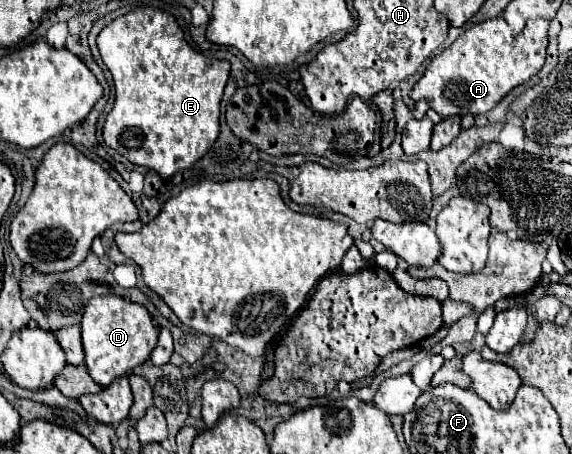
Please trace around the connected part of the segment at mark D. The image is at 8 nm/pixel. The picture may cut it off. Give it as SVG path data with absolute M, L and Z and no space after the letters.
M117 295L93 297L85 307L81 321L81 339L85 349L85 365L89 375L101 385L107 387L113 379L131 375L131 371L145 363L151 351L157 347L157 327L151 323L151 317L145 307L125 301Z

